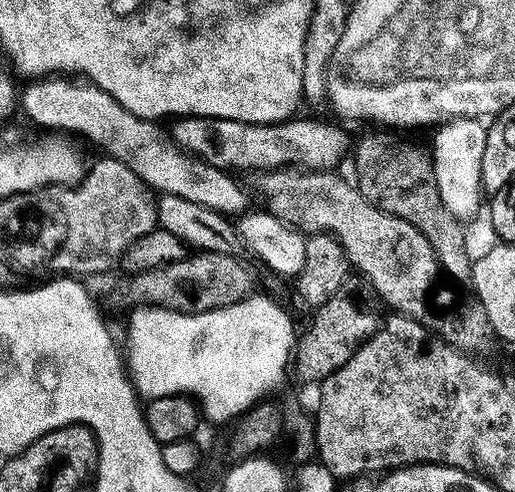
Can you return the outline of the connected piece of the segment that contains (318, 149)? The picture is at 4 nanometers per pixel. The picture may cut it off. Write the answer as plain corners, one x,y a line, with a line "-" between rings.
185,116
177,119
170,131
173,141
183,151
212,164
215,168
234,170
241,168
244,174
253,170
287,168
335,169
350,148
350,140
340,128
323,124
320,120
293,118
282,124
247,124
217,116

